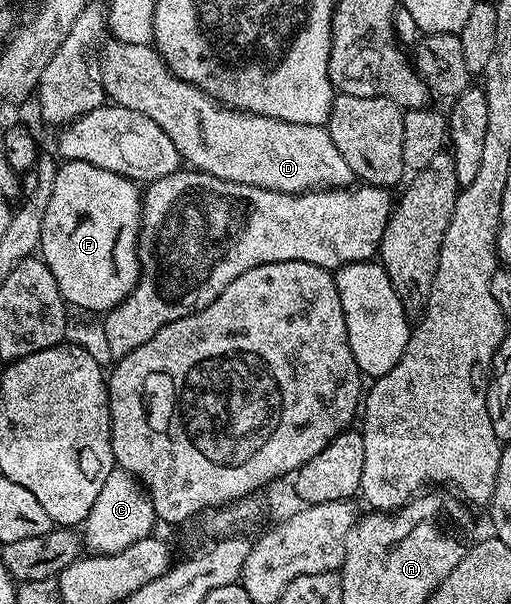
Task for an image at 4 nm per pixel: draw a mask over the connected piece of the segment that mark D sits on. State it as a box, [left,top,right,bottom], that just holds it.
[97,39,356,193]

